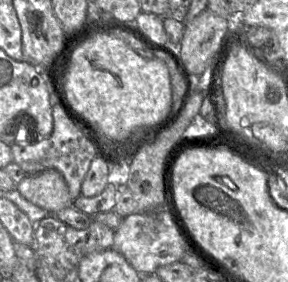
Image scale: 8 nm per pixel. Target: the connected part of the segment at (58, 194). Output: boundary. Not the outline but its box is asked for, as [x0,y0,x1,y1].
[16,169,73,213]

